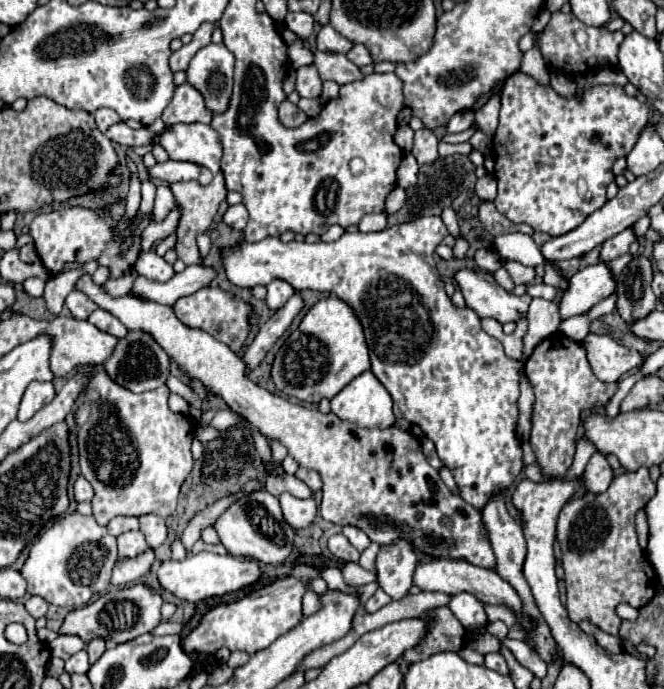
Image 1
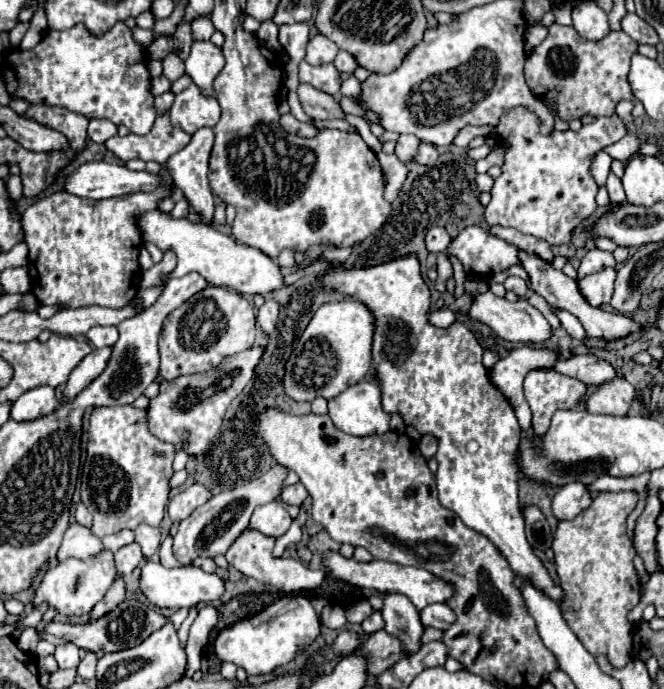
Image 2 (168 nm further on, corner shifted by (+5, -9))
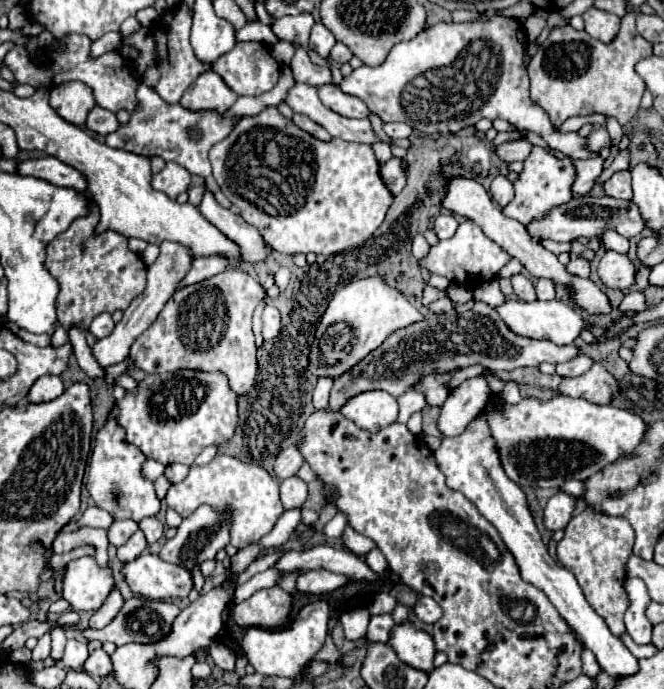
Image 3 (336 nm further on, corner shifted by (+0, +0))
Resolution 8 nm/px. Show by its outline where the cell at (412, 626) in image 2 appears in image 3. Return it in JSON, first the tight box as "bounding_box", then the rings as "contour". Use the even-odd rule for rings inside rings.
{"bounding_box":[389,622,435,672],"contour":[[[409,622],[393,628],[393,638],[389,640],[393,650],[397,652],[399,660],[415,670],[431,672],[433,670],[433,656],[435,656],[435,642],[423,630],[413,628]]]}

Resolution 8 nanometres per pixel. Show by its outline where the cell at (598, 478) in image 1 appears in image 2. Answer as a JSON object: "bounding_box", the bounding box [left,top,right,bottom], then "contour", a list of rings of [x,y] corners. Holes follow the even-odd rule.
{"bounding_box":[552,481,592,521],"contour":[[[574,481],[574,483],[568,483],[564,485],[554,501],[552,501],[552,513],[562,521],[562,519],[574,519],[580,511],[588,509],[592,503],[592,493],[590,493],[590,487],[580,483],[580,481]]]}

